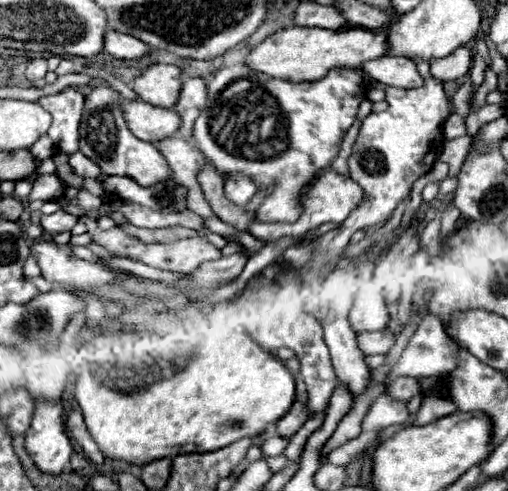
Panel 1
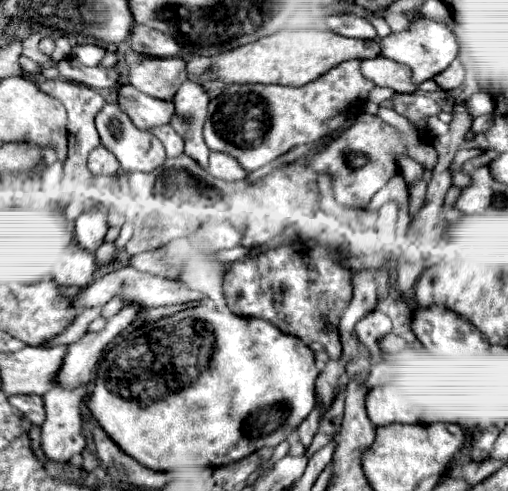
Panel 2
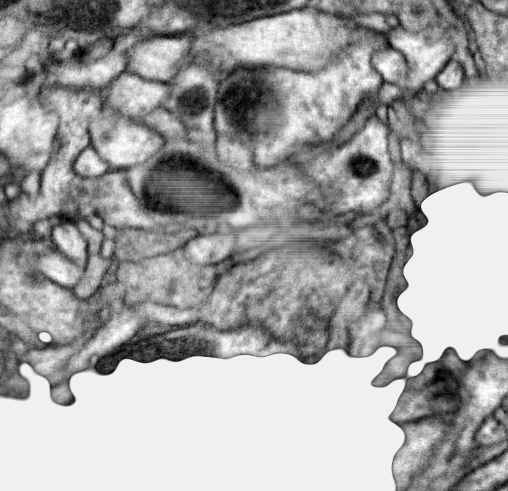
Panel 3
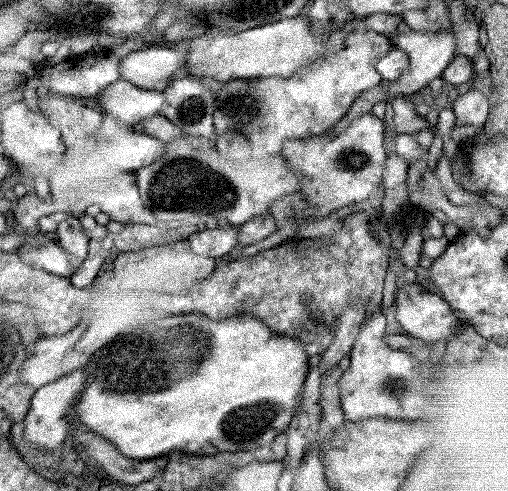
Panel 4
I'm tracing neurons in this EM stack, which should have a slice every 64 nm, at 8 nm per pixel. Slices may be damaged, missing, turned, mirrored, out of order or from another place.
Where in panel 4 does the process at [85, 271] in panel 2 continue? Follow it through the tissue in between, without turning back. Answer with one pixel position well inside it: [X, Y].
[46, 256]

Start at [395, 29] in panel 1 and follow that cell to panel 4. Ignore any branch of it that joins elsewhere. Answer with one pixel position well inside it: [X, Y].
[429, 55]

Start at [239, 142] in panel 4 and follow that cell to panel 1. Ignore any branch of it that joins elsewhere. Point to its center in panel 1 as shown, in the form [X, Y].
[239, 190]

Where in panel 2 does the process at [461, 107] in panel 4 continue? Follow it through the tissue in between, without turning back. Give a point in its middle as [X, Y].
[481, 105]

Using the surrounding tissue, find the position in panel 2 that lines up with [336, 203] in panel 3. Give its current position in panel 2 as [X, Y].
[325, 198]

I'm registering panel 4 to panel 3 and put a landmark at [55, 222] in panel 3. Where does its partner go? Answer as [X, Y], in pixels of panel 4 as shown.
[62, 217]

